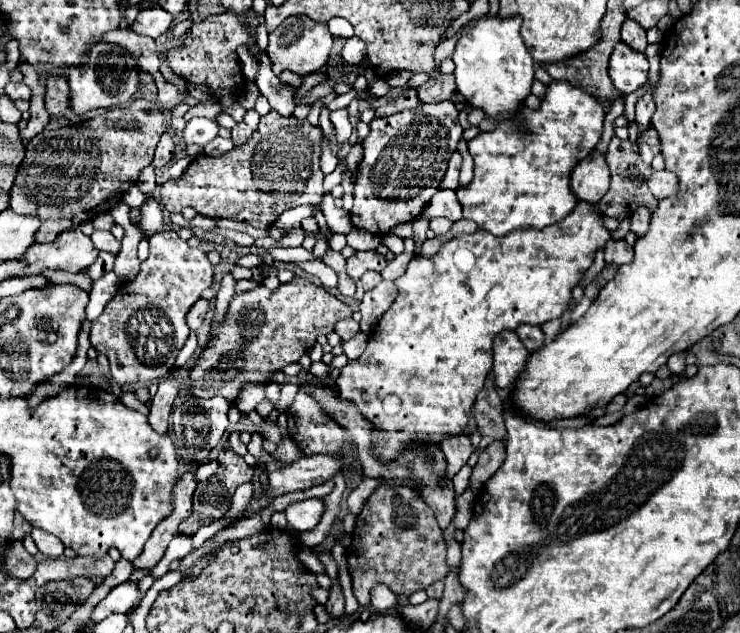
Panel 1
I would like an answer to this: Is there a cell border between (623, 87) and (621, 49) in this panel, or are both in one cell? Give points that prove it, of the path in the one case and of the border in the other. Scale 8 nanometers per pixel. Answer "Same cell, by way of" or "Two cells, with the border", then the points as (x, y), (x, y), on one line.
Same cell, by way of (617, 60)

